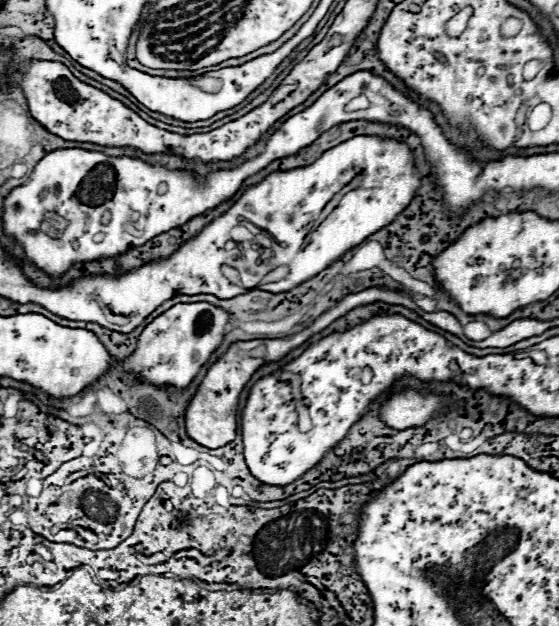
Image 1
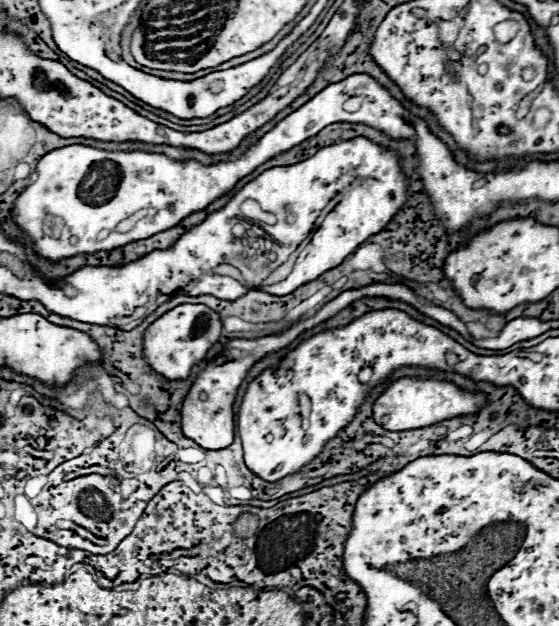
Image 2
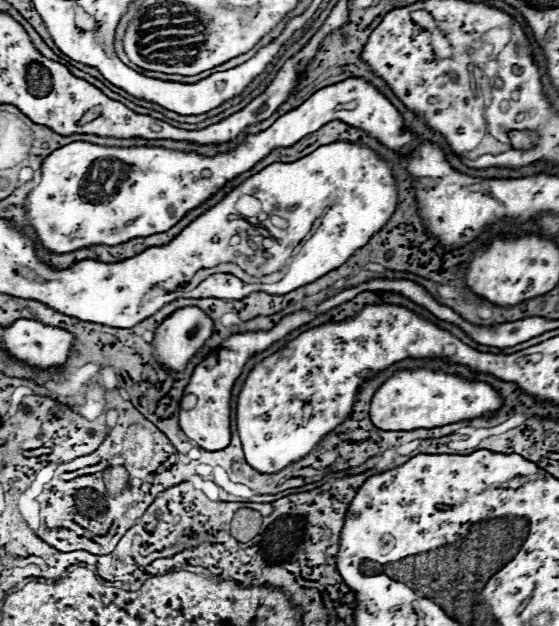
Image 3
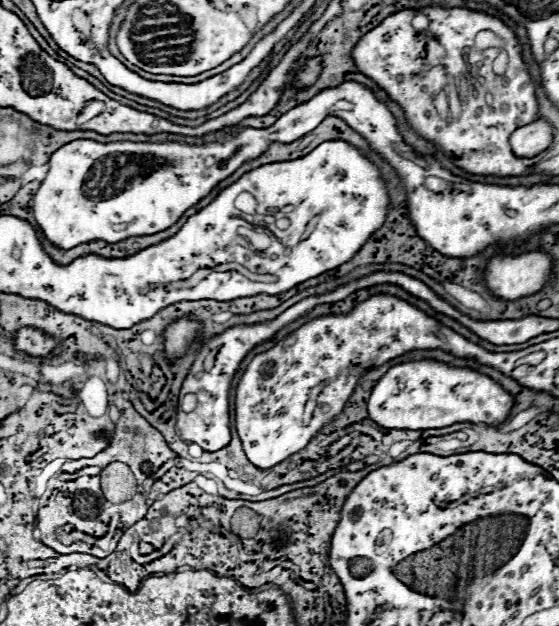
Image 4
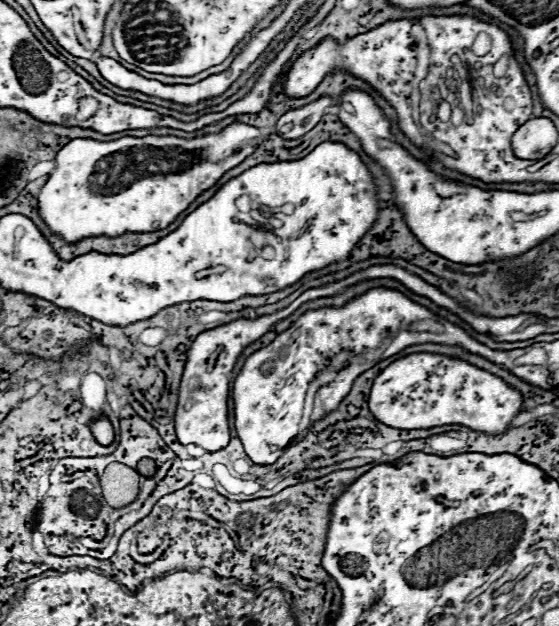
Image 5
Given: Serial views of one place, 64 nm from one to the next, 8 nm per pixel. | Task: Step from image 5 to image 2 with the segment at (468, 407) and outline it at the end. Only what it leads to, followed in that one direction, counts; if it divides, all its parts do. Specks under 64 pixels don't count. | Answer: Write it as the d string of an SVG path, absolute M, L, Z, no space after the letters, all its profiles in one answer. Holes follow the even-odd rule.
M400 378L392 382L376 400L374 404L374 420L392 432L400 430L416 430L430 426L434 422L442 422L456 416L466 416L478 412L486 402L486 396L480 392L462 392L458 386L444 382L444 380L414 380L414 378Z

